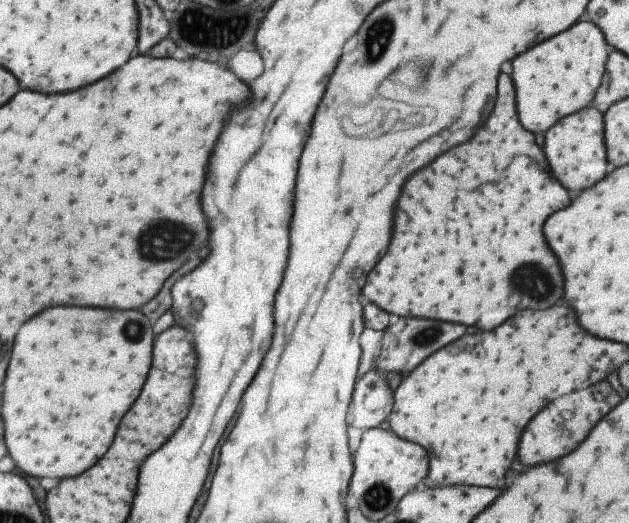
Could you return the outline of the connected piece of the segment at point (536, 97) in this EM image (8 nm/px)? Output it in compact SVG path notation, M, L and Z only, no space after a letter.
M579 21L563 33L539 43L511 61L515 83L515 107L521 125L531 133L545 133L557 121L587 108L602 81L607 61L607 43L589 21Z

